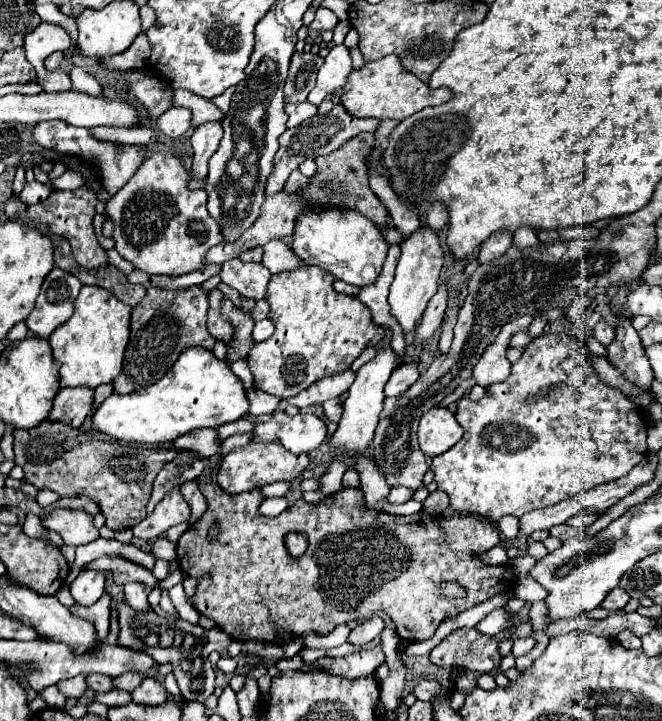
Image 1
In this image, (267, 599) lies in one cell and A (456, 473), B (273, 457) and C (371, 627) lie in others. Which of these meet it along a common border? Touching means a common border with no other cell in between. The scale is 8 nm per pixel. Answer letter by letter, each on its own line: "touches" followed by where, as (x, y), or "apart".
A: touches (475, 516)
B: touches (233, 493)
C: touches (367, 618)

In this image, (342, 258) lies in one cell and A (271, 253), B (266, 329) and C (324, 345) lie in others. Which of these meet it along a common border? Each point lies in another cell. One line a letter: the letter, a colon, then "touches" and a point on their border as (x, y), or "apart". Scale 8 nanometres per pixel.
A: touches (299, 255)
B: apart
C: touches (322, 268)

